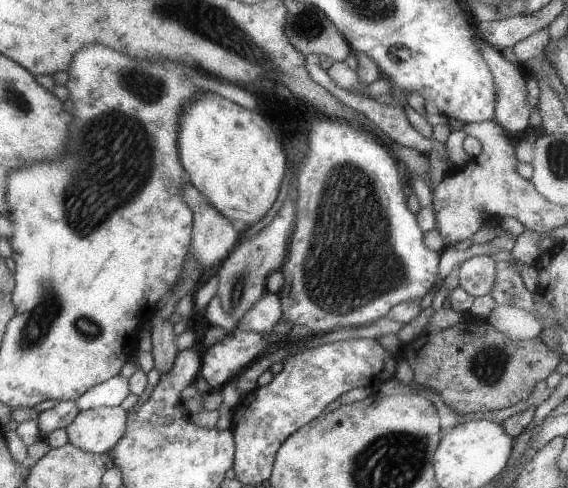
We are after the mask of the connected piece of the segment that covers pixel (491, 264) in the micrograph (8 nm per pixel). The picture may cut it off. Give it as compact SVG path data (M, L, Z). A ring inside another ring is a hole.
M475 255L459 267L459 285L469 296L482 297L493 290L499 264L490 256Z

